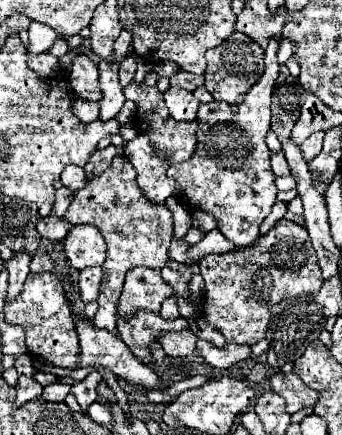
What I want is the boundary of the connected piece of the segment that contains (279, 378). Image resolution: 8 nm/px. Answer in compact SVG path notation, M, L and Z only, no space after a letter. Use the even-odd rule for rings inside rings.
M281 371L275 373L269 379L269 385L271 385L271 391L275 391L279 397L283 397L287 401L287 413L295 413L309 405L313 407L319 397L293 371L291 373L281 373Z

